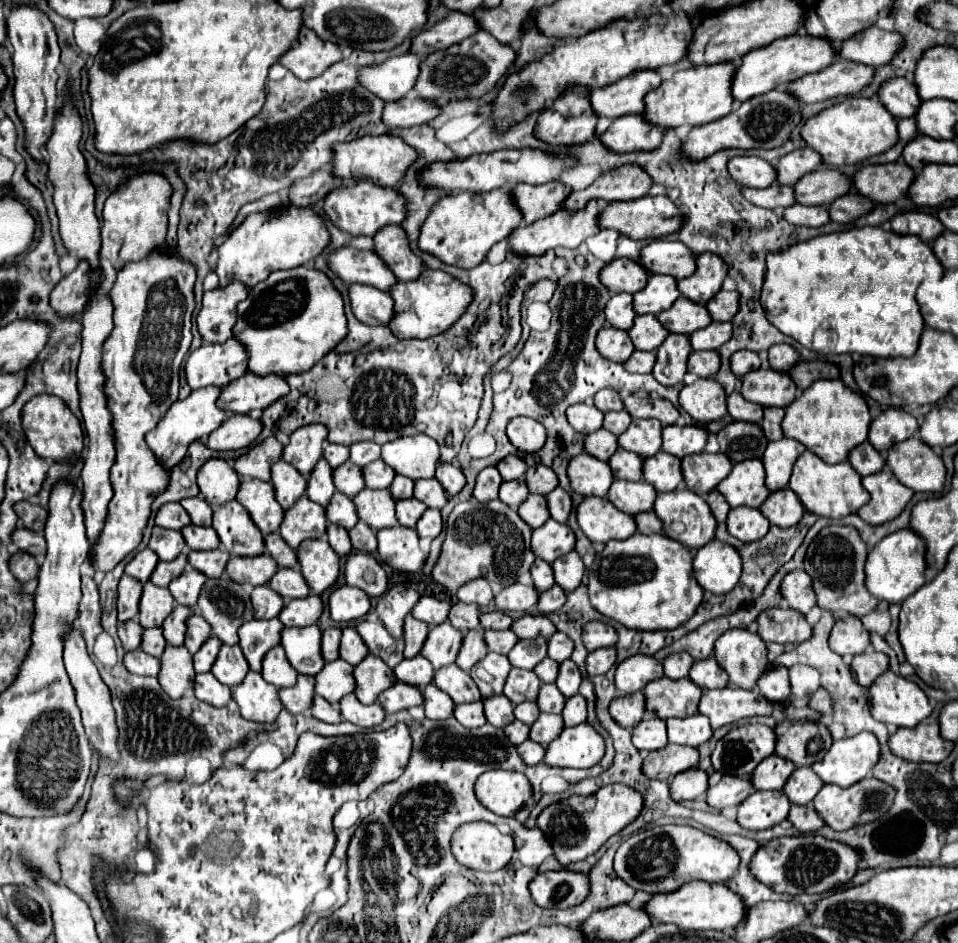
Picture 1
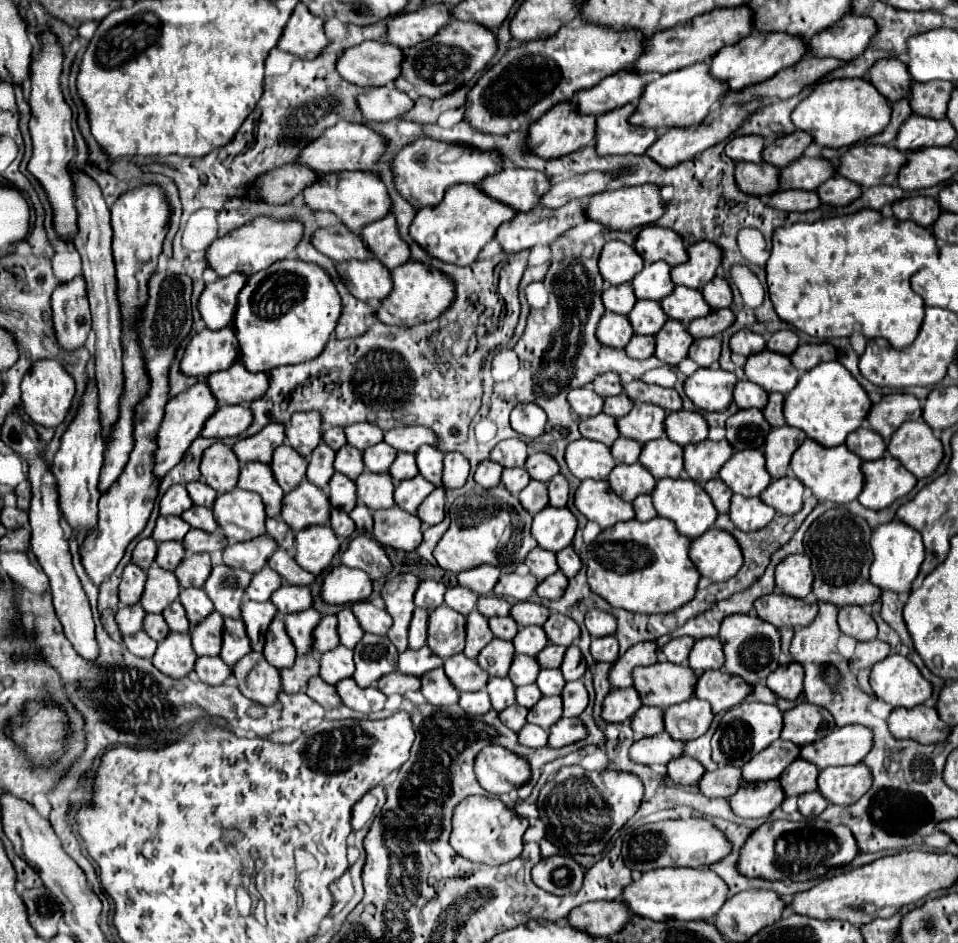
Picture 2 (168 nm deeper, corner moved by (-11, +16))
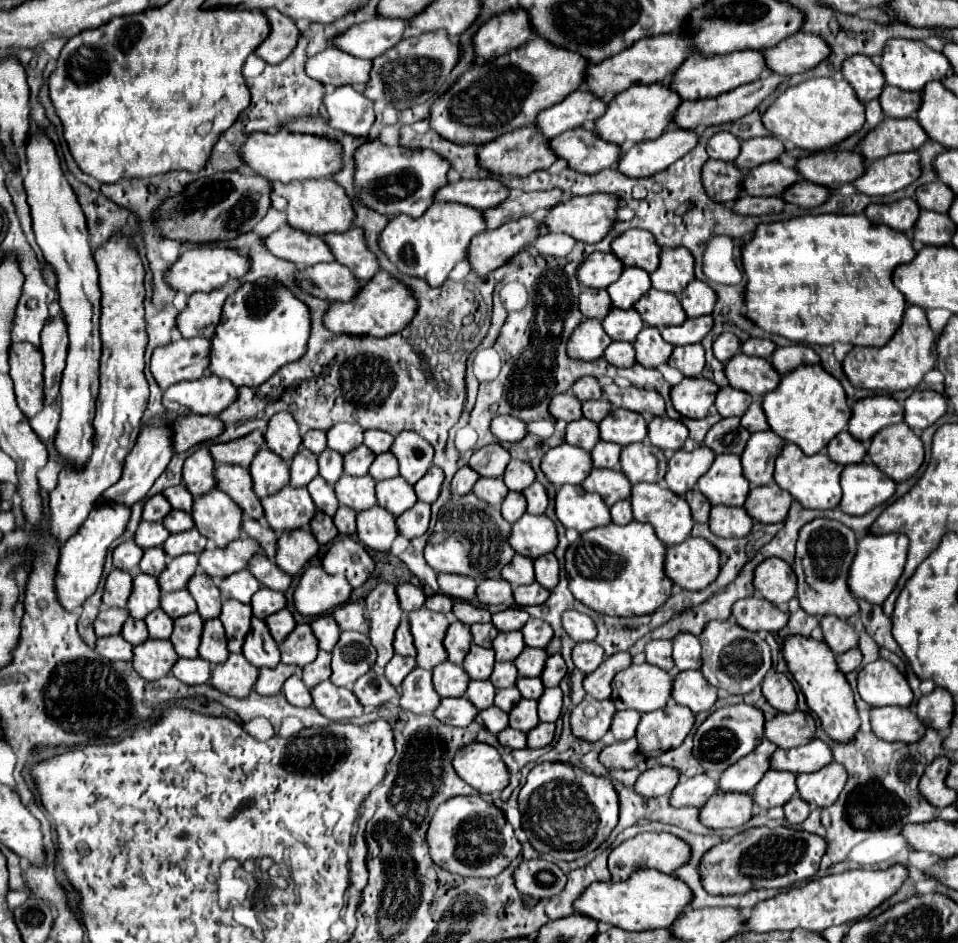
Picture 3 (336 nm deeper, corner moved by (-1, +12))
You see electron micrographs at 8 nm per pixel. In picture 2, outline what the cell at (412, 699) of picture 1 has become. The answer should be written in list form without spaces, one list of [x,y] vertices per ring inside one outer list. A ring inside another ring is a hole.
[[[390,672],[390,674],[382,676],[382,680],[378,680],[376,688],[382,694],[386,694],[386,696],[390,696],[390,694],[406,694],[408,690],[418,690],[420,688],[420,680],[416,676]]]

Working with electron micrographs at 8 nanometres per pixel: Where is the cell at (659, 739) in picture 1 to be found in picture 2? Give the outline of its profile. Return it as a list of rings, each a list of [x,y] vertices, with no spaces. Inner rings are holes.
[[[642,706],[638,708],[638,712],[634,714],[634,718],[630,720],[630,726],[634,730],[634,738],[646,738],[646,736],[654,736],[658,732],[664,730],[662,724],[662,710],[660,708],[650,708],[650,706]]]

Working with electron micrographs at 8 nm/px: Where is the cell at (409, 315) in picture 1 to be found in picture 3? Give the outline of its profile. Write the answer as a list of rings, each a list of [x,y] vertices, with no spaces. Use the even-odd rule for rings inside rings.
[[[380,270],[366,286],[362,286],[356,300],[334,302],[326,314],[326,324],[332,332],[370,334],[370,336],[384,338],[404,330],[416,316],[416,310],[418,310],[418,302],[410,292],[410,288],[406,288],[400,280],[396,280],[388,272]]]

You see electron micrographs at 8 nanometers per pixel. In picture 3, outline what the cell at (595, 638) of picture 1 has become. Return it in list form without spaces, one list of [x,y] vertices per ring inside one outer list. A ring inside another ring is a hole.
[[[576,610],[564,612],[562,626],[574,642],[588,642],[588,640],[594,640],[598,634],[594,620],[582,612],[576,612]]]

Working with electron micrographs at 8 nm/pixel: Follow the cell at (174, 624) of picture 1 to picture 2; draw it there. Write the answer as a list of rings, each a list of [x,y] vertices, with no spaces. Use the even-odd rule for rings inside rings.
[[[172,602],[172,606],[164,608],[162,616],[164,616],[170,632],[188,632],[190,630],[190,622],[186,620],[186,612],[180,602]]]

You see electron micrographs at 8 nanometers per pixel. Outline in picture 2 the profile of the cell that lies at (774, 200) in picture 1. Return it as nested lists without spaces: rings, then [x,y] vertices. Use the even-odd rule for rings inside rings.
[[[736,162],[734,178],[742,192],[752,196],[770,196],[778,190],[778,168],[772,164],[750,164],[750,162]]]

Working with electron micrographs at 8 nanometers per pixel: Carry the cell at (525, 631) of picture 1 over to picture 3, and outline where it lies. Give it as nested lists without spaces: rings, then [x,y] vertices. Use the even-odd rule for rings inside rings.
[[[506,608],[502,612],[492,614],[492,624],[500,630],[500,632],[510,632],[510,630],[520,630],[520,628],[512,628],[512,626],[524,626],[528,622],[528,612],[522,608]]]

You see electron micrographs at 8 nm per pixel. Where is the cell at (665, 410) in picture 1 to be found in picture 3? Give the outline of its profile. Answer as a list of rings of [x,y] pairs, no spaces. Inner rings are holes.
[[[616,384],[604,386],[602,388],[608,402],[616,408],[626,408],[626,410],[634,410],[644,414],[646,418],[654,418],[654,416],[664,416],[664,398],[656,392],[656,390],[646,390],[646,388],[638,388],[638,386],[628,386],[628,388],[620,388]]]

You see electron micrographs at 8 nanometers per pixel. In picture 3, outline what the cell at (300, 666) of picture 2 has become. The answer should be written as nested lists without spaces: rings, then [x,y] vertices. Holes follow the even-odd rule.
[[[278,664],[276,668],[262,668],[260,678],[256,682],[256,692],[262,696],[280,694],[284,680],[288,680],[288,676],[292,676],[296,672],[300,672],[300,668],[294,664]]]

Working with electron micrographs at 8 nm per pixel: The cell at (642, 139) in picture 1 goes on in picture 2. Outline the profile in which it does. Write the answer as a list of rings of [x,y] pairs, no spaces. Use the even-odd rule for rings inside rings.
[[[622,106],[596,118],[596,152],[598,156],[614,154],[644,154],[658,138],[654,130],[636,130],[630,126],[628,116],[634,106]]]

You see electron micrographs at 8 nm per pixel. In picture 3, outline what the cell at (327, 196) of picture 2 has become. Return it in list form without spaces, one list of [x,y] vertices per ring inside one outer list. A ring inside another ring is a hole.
[[[324,178],[272,184],[272,208],[286,212],[290,226],[318,236],[326,236],[328,232],[346,232],[348,228],[354,226],[356,218],[352,200],[344,192],[344,188],[336,180],[324,180]],[[322,228],[338,228],[338,230],[322,230]]]

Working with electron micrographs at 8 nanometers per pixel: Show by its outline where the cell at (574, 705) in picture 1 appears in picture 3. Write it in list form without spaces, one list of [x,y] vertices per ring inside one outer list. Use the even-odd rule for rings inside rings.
[[[546,688],[544,696],[538,700],[538,712],[542,722],[556,722],[562,714],[562,690],[556,688]]]

